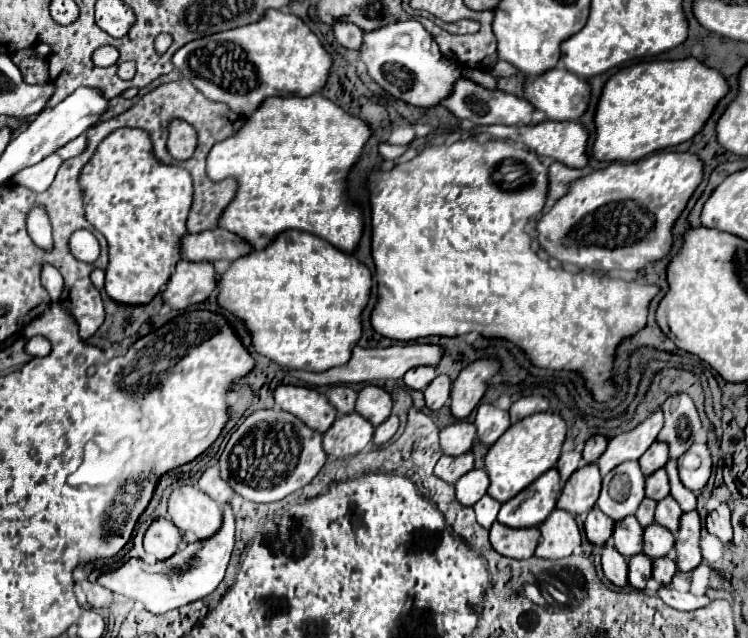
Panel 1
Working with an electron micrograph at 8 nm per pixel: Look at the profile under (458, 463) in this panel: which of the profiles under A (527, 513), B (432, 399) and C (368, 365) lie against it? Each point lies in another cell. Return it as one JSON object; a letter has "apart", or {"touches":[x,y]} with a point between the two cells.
{"A":"apart","B":"apart","C":"apart"}

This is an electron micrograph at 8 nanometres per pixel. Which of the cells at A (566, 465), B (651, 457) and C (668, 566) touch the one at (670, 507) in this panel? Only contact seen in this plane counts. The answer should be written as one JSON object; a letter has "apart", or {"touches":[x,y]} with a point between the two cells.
{"A":"apart","B":"apart","C":"apart"}

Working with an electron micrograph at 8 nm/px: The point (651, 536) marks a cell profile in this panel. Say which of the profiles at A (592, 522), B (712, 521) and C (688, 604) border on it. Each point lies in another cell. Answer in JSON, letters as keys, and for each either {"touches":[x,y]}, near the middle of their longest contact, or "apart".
{"A":"apart","B":"apart","C":"apart"}

